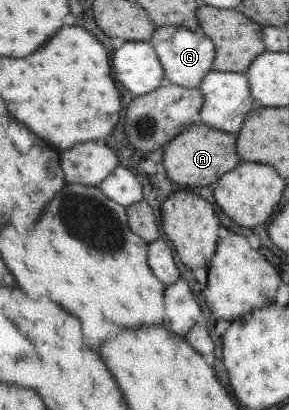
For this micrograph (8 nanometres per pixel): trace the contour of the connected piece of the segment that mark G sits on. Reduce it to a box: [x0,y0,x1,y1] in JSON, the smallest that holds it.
[149,26,214,89]

